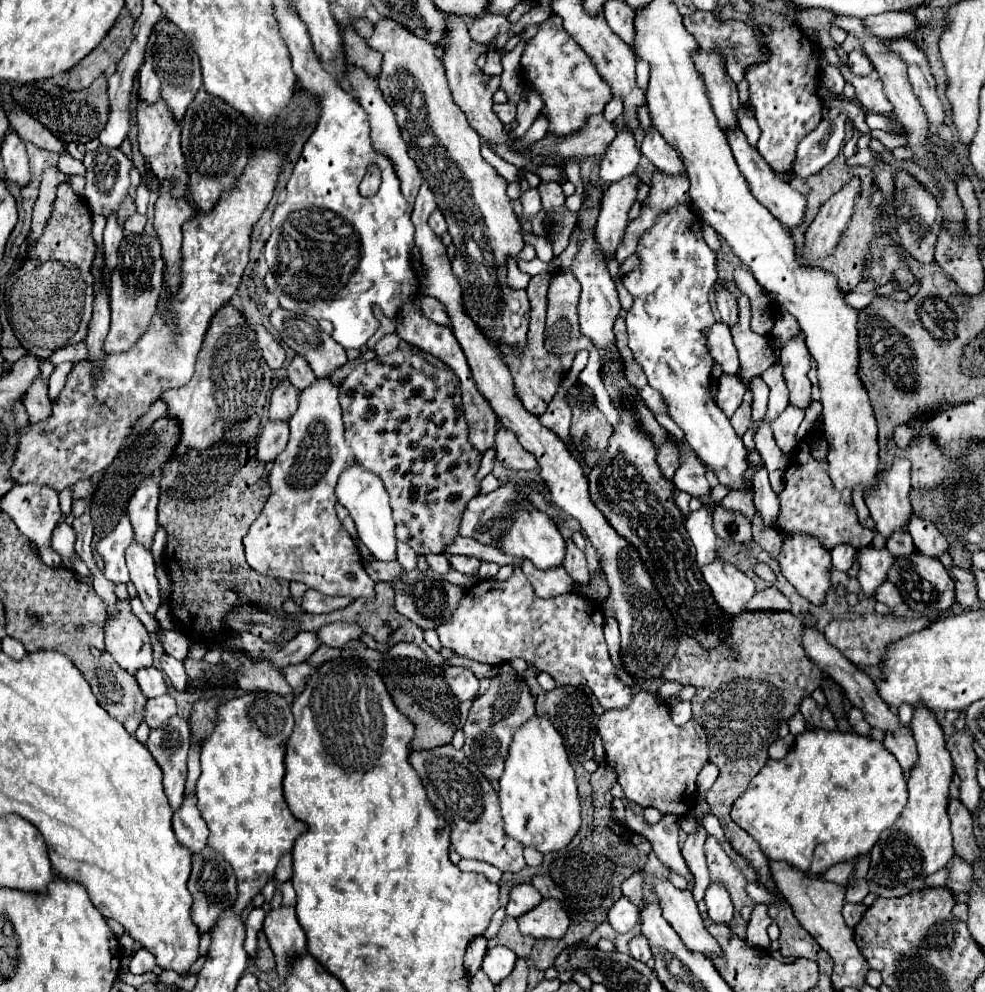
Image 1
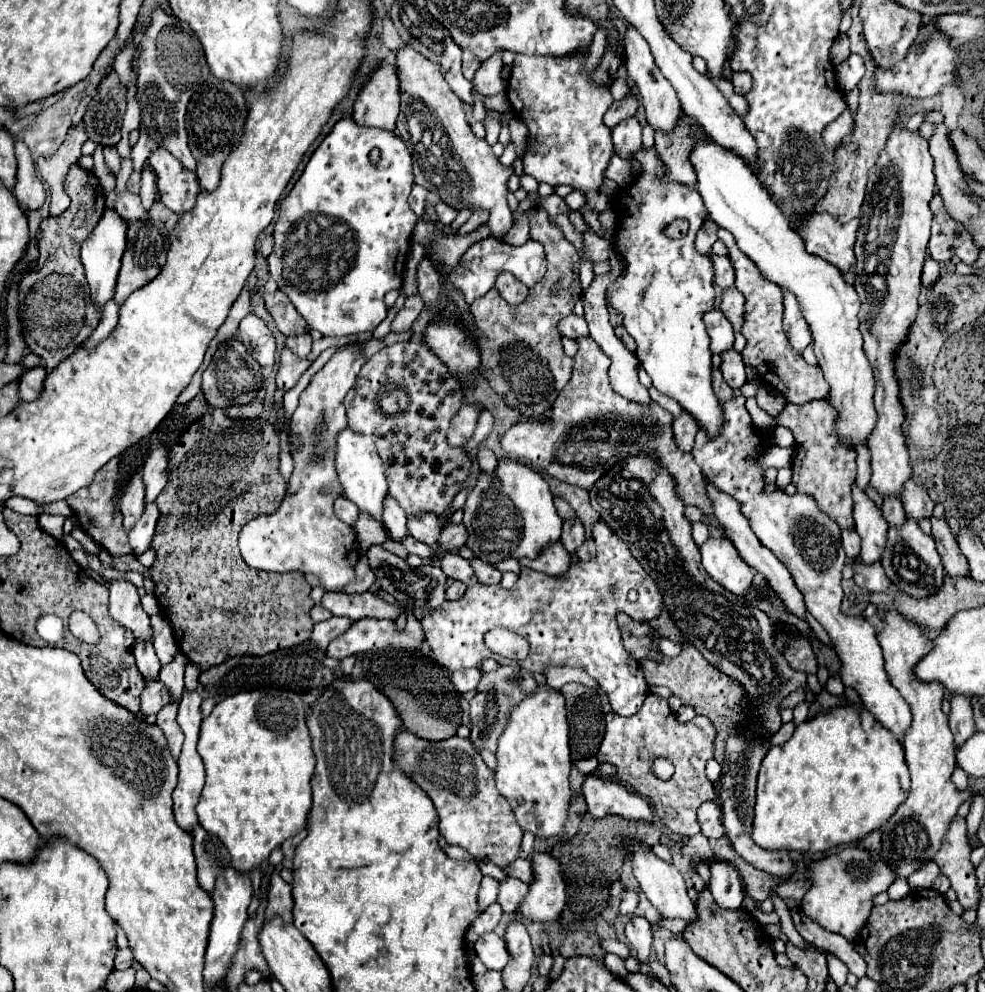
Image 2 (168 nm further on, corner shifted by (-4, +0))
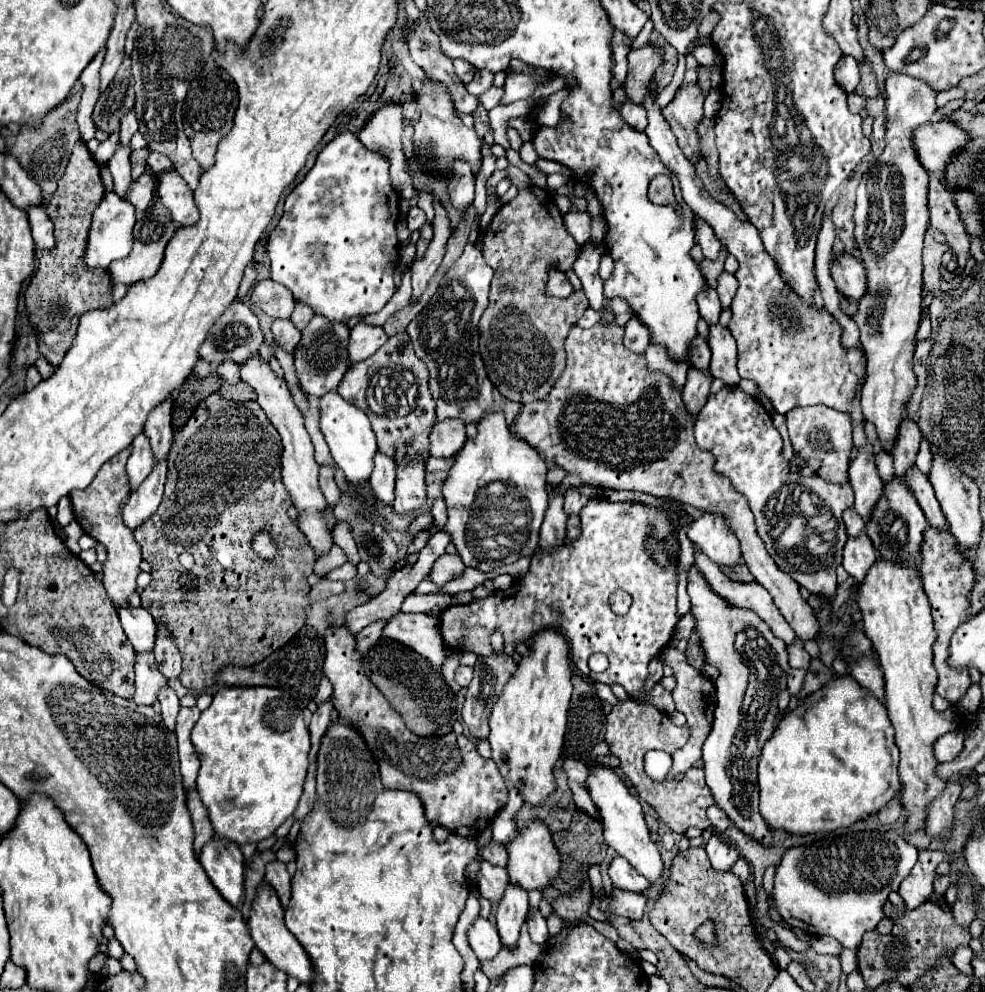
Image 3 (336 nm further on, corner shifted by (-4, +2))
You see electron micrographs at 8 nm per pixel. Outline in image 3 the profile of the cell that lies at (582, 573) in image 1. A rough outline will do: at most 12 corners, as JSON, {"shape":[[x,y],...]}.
{"shape":[[565,491],[565,513],[577,515],[589,497]]}

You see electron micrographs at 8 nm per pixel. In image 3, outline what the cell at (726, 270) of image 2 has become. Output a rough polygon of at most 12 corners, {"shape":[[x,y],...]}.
{"shape":[[695,215],[695,241],[703,255],[713,259],[719,255],[721,241],[705,219]]}

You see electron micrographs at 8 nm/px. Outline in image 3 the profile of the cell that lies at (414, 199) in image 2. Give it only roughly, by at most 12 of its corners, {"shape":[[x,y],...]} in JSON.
{"shape":[[411,207],[407,227],[411,233],[425,223],[423,209]]}

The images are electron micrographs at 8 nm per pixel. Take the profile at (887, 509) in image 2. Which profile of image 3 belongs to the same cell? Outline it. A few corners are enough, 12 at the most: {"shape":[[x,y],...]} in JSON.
{"shape":[[887,451],[875,453],[881,479],[893,479],[893,457]]}

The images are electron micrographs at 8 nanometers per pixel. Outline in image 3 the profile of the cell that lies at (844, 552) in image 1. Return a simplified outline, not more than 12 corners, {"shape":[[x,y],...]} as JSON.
{"shape":[[843,511],[847,535],[855,537],[865,529],[865,521],[853,511]]}

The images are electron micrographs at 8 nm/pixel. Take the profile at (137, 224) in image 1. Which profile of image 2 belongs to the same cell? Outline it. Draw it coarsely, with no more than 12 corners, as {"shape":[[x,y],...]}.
{"shape":[[139,195],[117,197],[117,215],[125,221],[143,219],[147,211]]}

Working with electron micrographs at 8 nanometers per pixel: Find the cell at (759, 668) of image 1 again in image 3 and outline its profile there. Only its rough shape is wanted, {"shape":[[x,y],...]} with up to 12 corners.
{"shape":[[675,647],[661,653],[673,669],[675,709],[687,717],[687,747],[703,747],[713,723],[715,685]]}

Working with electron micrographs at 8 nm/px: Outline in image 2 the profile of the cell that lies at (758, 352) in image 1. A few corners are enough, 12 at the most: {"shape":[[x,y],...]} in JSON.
{"shape":[[737,289],[723,291],[721,311],[741,331],[745,297]]}

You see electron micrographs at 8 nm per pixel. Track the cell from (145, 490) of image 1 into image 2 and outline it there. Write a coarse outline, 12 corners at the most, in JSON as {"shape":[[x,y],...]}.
{"shape":[[151,441],[143,465],[145,503],[167,483],[167,449]]}

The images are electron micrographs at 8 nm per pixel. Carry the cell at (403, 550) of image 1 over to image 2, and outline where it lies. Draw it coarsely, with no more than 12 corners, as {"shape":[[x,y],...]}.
{"shape":[[385,499],[385,527],[395,543],[409,537],[407,517]]}

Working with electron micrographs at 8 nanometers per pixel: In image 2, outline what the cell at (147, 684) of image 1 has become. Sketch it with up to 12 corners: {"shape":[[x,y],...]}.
{"shape":[[135,643],[133,655],[141,675],[157,681],[161,663],[153,645]]}

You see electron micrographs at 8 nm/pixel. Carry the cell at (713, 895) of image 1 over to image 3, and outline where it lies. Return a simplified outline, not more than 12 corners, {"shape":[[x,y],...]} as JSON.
{"shape":[[719,833],[707,841],[709,861],[715,871],[729,871],[739,859]]}

